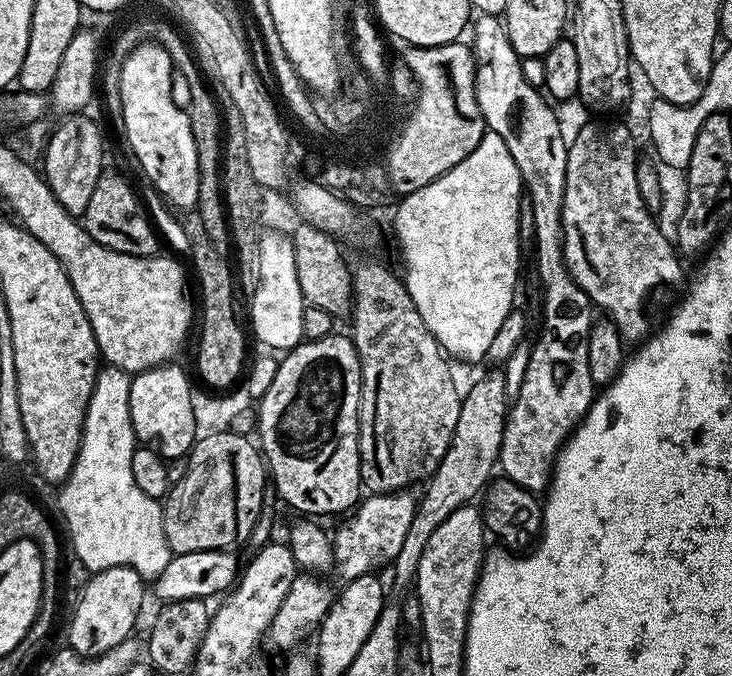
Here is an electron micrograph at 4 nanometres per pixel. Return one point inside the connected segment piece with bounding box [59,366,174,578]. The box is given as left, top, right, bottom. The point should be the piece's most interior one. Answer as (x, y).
(112, 523)

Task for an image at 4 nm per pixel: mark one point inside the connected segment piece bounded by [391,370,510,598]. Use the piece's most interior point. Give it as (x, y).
(465, 471)

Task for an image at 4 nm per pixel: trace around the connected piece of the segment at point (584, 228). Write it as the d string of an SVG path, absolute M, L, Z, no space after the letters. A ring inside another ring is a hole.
M608 120L605 124L595 124L589 122L582 127L578 133L578 138L574 139L572 144L568 145L568 157L566 158L566 194L562 198L562 253L564 252L563 267L566 269L567 275L572 276L572 280L585 292L587 299L591 301L597 309L600 308L601 313L606 314L607 319L614 322L614 326L620 331L620 336L625 342L640 342L645 339L653 331L652 328L652 308L651 304L656 299L664 300L671 294L675 288L683 289L686 284L684 280L684 268L681 257L678 255L674 244L667 241L656 225L656 216L648 212L646 206L642 202L642 195L638 192L637 179L635 178L635 168L638 161L638 153L636 154L636 140L632 137L632 132L624 124L615 124L614 121Z

